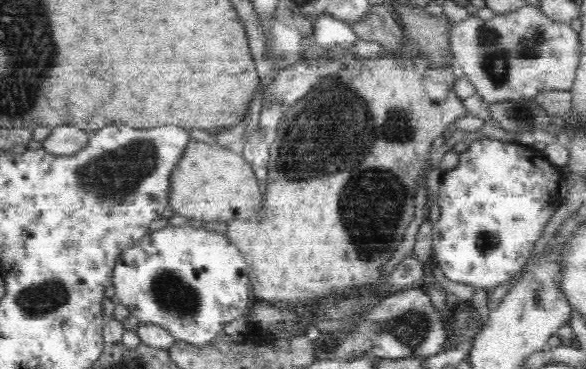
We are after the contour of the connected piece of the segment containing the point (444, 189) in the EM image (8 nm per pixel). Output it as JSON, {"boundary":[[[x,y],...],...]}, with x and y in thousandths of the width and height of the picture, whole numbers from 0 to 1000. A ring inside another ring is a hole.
{"boundary":[[[824,374],[800,388],[783,417],[780,450],[756,466],[746,534],[751,591],[737,610],[737,696],[763,756],[797,767],[811,789],[828,794],[855,767],[872,762],[899,713],[910,659],[923,642],[923,621],[956,564],[962,531],[959,463],[937,442],[908,398],[881,385]]]}

